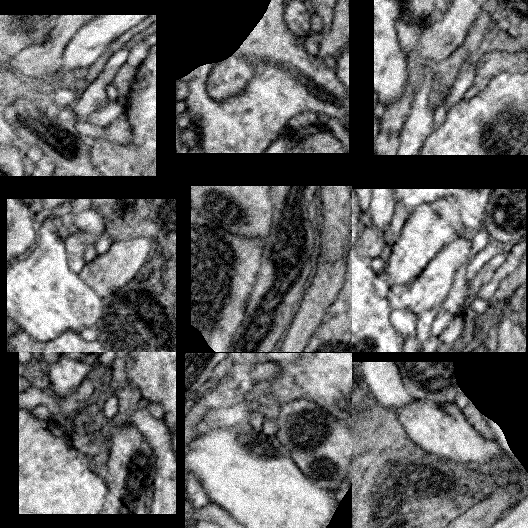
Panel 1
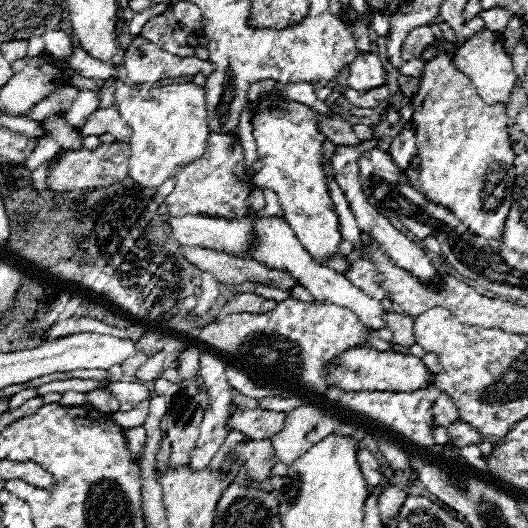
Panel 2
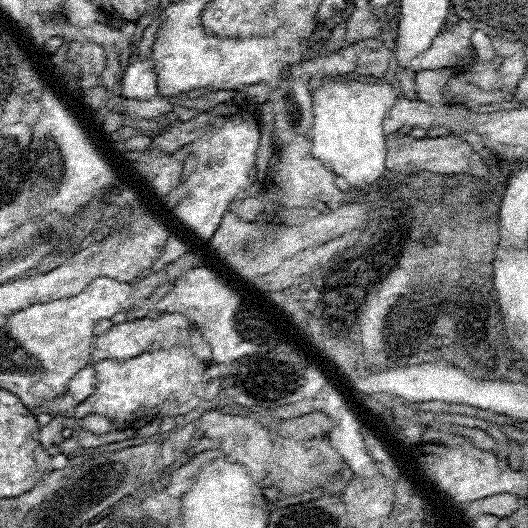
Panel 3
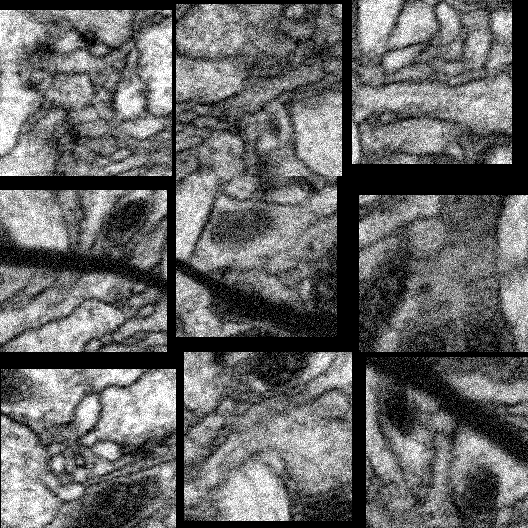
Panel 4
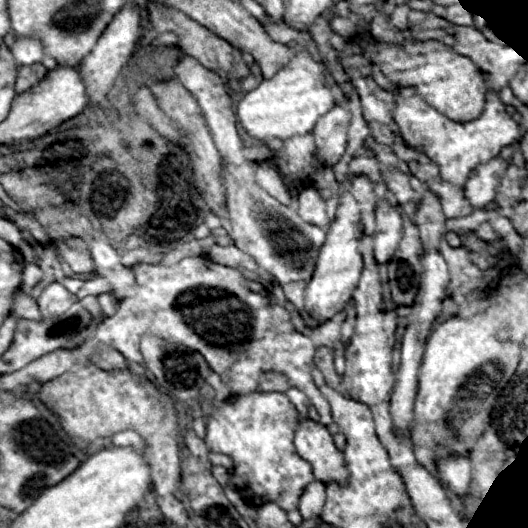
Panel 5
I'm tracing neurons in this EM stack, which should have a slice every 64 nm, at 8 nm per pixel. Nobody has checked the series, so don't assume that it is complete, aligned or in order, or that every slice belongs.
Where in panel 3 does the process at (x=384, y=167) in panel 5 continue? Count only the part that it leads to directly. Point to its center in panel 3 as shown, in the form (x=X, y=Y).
(x=180, y=135)

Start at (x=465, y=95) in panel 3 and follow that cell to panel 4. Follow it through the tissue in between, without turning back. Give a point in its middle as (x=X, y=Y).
(x=451, y=68)

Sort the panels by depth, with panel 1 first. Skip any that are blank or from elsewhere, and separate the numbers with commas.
1, 2, 3, 4, 5

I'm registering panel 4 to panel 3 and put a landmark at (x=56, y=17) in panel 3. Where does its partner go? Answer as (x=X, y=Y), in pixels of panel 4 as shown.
(x=39, y=50)

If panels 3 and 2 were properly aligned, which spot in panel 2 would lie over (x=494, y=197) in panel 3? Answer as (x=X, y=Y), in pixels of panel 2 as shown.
(x=15, y=219)

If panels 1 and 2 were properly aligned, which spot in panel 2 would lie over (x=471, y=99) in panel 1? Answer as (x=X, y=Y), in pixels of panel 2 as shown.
(x=273, y=310)

